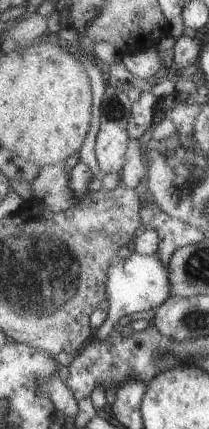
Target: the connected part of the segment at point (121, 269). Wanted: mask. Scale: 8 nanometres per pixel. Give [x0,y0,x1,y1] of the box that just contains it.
[94,251,173,341]

